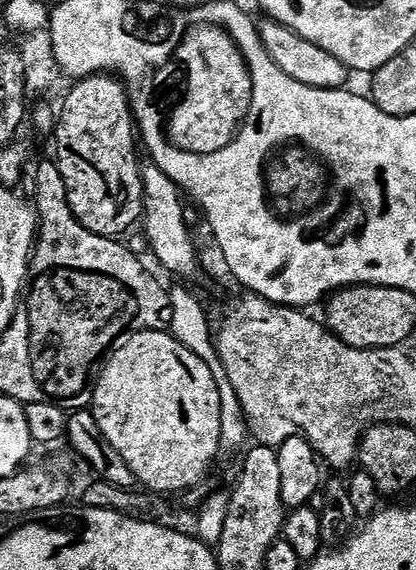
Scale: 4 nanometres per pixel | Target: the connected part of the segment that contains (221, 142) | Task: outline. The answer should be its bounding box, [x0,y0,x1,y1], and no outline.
[167,30,272,153]

